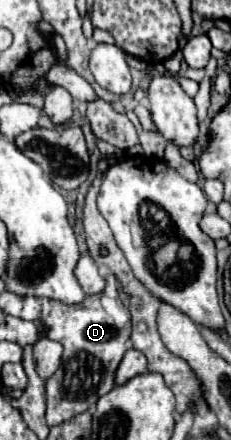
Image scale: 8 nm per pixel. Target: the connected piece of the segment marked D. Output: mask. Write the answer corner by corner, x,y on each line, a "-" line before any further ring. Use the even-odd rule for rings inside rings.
107,274
107,286
101,294
89,296
83,304
65,306
61,302
43,298
41,322
45,336
63,344
63,358
59,370
45,380
47,398
47,424
61,424
81,412
87,412
99,400
99,392
111,392
115,388
115,372
125,354
125,342
131,336
131,314
123,306
117,280
-
103,384
103,388
101,388

